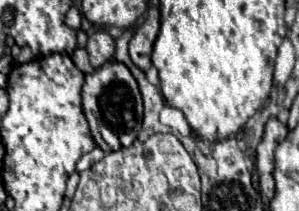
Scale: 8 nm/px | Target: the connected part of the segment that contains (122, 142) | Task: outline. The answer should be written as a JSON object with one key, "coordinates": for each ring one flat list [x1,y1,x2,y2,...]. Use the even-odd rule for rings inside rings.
{"coordinates":[[108,61,94,73,86,75,82,87,82,109,96,145,106,153,130,147,142,129,142,97,136,79,124,63]]}

